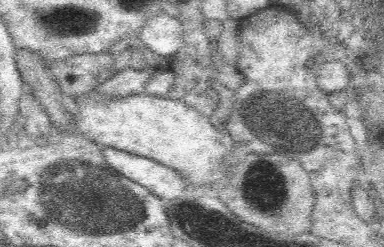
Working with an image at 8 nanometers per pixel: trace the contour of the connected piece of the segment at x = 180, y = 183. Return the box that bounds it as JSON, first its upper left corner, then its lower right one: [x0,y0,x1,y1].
[104,148,186,202]

